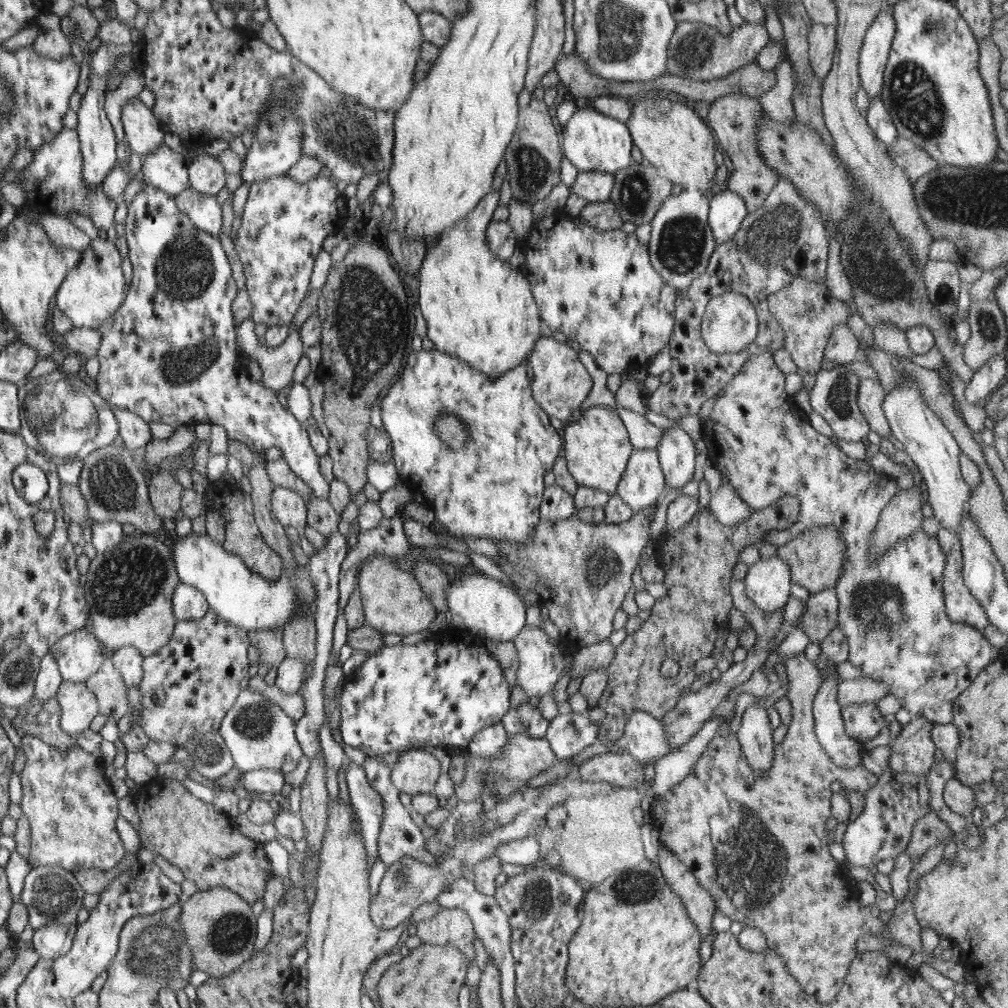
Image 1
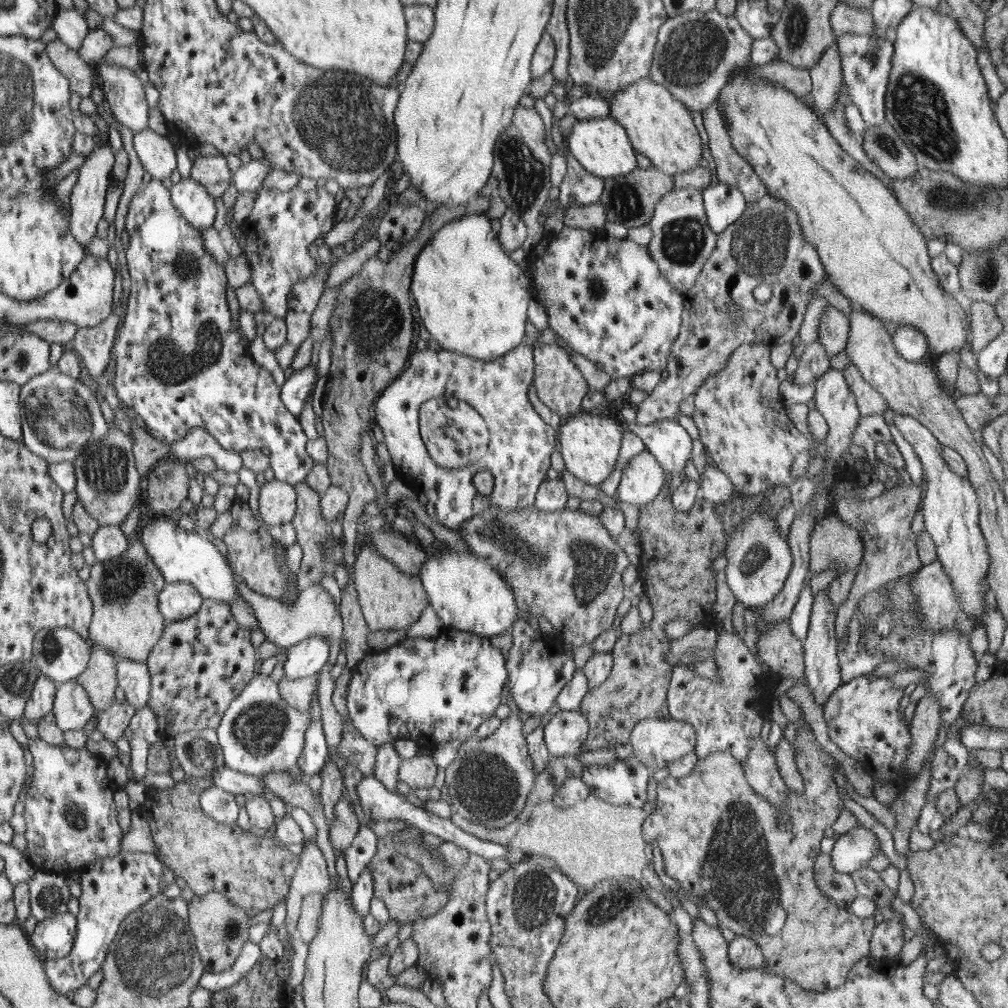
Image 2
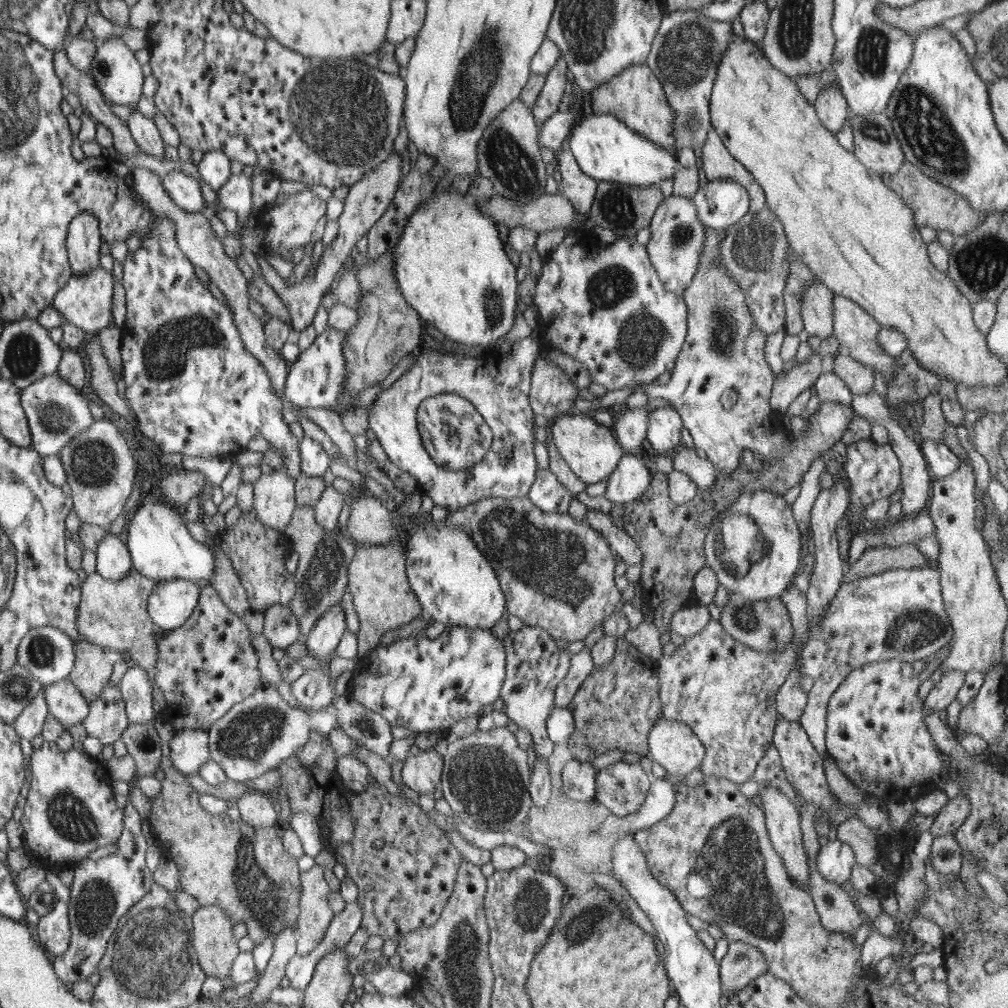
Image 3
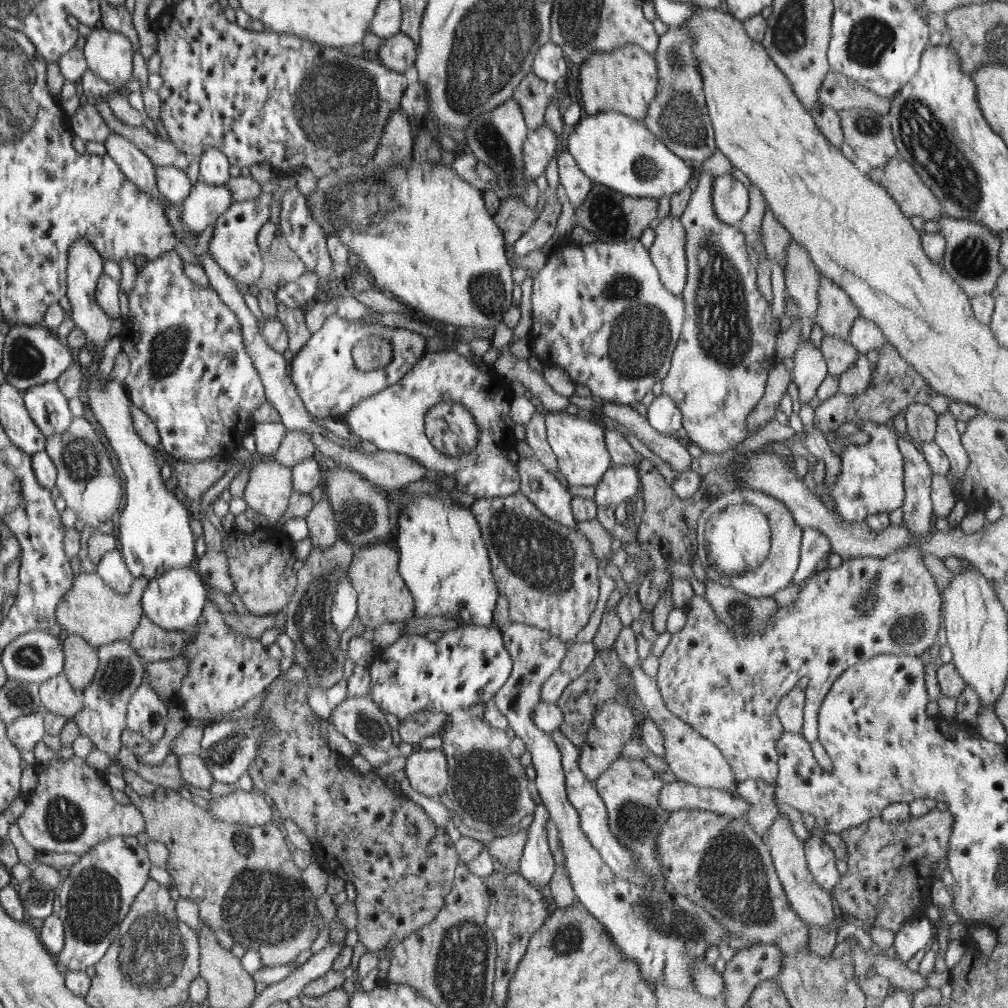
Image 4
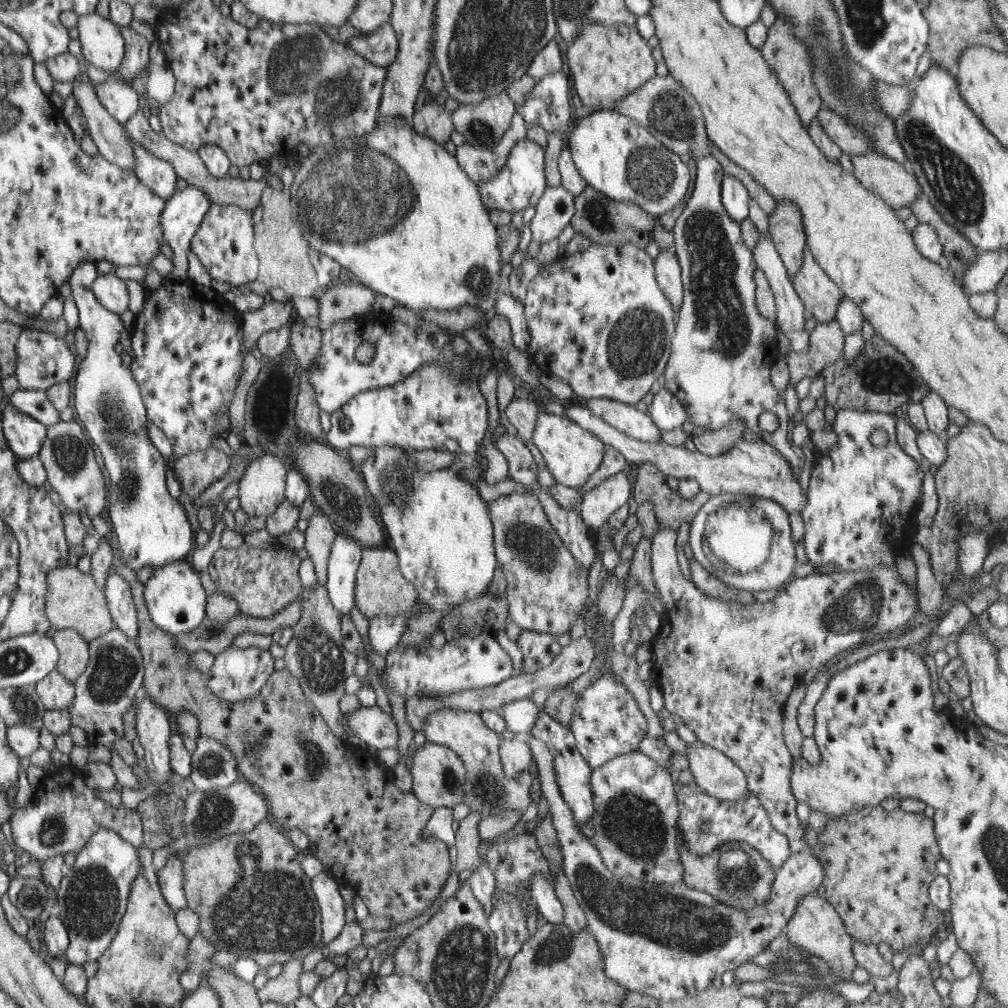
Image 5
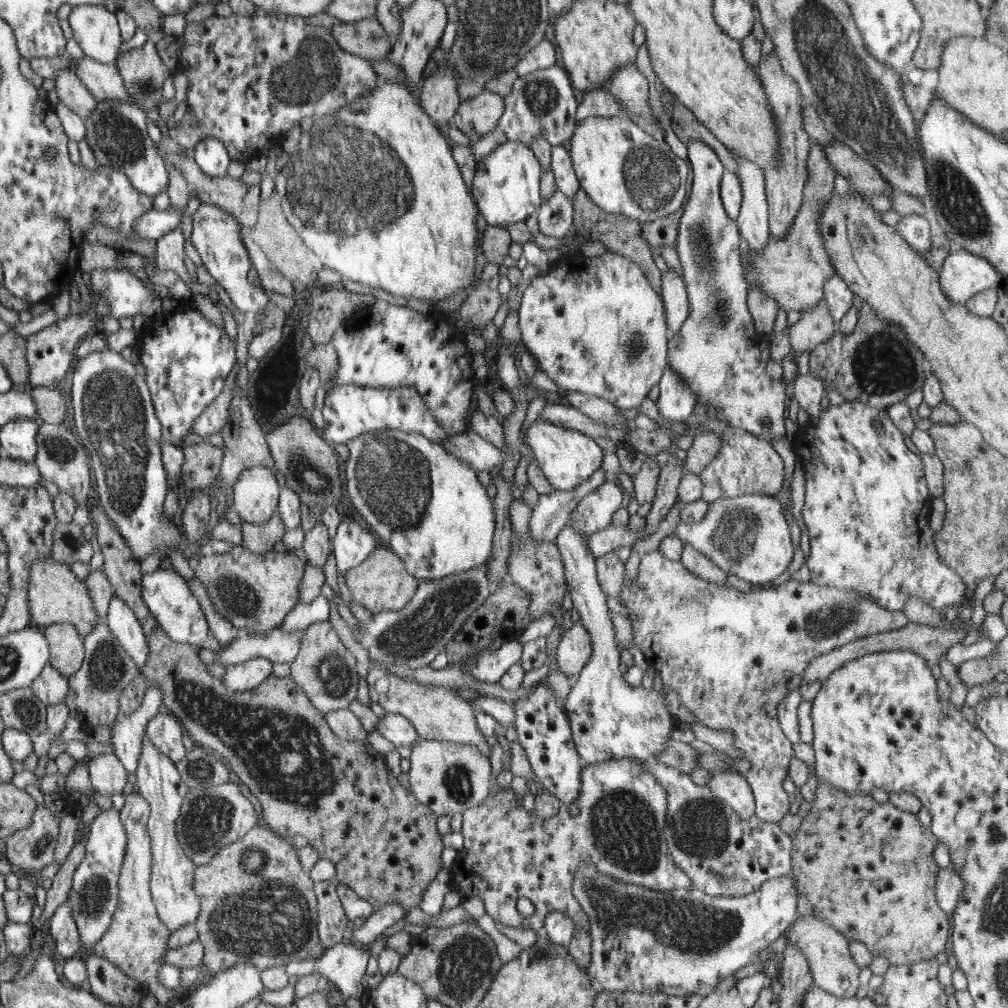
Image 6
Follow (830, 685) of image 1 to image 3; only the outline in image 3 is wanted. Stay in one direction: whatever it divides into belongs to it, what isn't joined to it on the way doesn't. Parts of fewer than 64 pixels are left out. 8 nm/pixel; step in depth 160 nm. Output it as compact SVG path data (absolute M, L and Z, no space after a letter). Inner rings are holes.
M838 476L835 478L835 485L828 490L821 490L814 502L810 521L811 530L813 532L816 558L814 571L809 580L809 587L805 593L807 598L807 614L809 616L823 616L827 612L832 599L840 588L846 569L842 565L840 553L838 553L839 542L837 541L837 522L841 520L843 515L848 511L848 493L846 487Z

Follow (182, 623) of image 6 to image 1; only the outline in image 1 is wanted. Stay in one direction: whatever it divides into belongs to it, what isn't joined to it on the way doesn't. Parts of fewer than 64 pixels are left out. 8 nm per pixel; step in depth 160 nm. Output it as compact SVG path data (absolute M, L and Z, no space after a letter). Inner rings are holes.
M182 582L173 594L173 611L178 621L200 620L210 609L205 593Z

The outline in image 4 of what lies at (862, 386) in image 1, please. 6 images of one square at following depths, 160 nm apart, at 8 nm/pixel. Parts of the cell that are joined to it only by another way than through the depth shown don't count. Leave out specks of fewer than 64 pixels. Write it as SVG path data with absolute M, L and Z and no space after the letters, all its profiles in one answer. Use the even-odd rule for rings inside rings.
M824 334L819 349L826 362L827 372L832 377L840 378L858 361L859 350L843 338Z

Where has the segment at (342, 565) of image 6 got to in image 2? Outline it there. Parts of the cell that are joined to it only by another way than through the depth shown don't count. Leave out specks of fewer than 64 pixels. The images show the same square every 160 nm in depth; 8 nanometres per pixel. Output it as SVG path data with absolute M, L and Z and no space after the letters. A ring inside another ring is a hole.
M310 636L287 650L284 678L296 680L320 671L328 660L330 643L325 636Z

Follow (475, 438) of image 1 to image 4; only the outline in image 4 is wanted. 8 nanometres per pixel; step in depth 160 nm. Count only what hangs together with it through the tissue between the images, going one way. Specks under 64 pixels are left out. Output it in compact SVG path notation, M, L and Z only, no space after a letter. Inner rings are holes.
M460 350L457 351L436 351L436 352L425 352L421 356L421 359L418 361L416 366L405 376L404 379L400 380L398 383L394 384L393 387L386 388L385 391L378 392L378 395L366 398L362 400L361 403L357 405L354 409L350 409L348 413L346 413L347 421L344 422L344 425L348 428L350 432L350 436L356 436L360 438L360 440L367 440L378 447L379 452L382 451L394 451L399 452L400 454L405 454L410 458L413 458L416 462L419 462L422 466L425 466L427 470L432 470L432 472L437 472L442 477L452 476L456 480L456 488L455 491L464 492L464 494L475 496L479 499L482 498L495 498L495 497L506 497L514 495L515 492L520 490L521 486L521 475L518 472L517 463L513 463L505 452L508 449L514 448L514 442L511 444L506 444L506 434L510 434L510 430L514 428L514 424L512 424L512 420L510 420L510 388L508 388L508 379L500 376L496 370L491 372L480 372L474 364L472 364L472 360L468 360L468 358L464 358L464 355ZM440 402L458 402L458 404L462 404L472 417L474 417L474 424L478 426L478 430L480 430L480 437L478 437L478 445L476 445L476 449L470 452L469 454L463 454L462 456L450 456L448 454L442 454L440 451L436 450L430 441L428 441L428 437L426 437L426 425L424 425L424 416L428 414L428 410L432 408L432 406L436 406L436 404L440 404Z

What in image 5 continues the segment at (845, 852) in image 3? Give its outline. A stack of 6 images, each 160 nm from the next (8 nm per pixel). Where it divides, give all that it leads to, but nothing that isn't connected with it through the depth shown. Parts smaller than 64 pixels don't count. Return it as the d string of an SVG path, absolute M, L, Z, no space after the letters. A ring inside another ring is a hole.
M529 735L524 737L529 743L533 760L537 764L541 794L546 797L549 812L553 817L553 825L563 857L563 872L570 884L570 890L574 892L574 898L578 899L590 932L597 937L599 952L603 954L606 976L629 992L646 994L663 1003L692 998L708 990L715 976L750 962L753 956L766 950L768 943L772 942L789 924L799 900L806 894L815 892L824 881L824 868L808 848L798 854L792 854L787 862L782 863L775 872L774 883L770 887L770 897L762 902L762 905L754 906L754 909L734 909L733 906L722 904L709 893L698 892L686 884L672 886L618 876L606 868L600 852L590 844L588 837L581 835L579 825L559 791L553 754L546 743Z

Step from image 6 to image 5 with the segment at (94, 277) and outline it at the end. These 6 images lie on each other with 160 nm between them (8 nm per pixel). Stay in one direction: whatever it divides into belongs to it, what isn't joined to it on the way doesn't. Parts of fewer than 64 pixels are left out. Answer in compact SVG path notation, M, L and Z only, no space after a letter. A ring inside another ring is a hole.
M107 273L106 275L98 275L93 282L92 290L98 302L116 314L122 314L124 310L128 310L128 290L124 280L116 278L115 273Z

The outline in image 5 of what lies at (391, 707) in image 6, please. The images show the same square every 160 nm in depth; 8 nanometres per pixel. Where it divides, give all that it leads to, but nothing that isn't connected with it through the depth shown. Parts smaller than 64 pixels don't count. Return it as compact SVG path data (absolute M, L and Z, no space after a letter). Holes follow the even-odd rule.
M449 707L435 710L427 716L423 730L427 740L431 743L446 745L460 755L468 769L468 781L464 784L465 798L463 803L477 810L481 818L499 816L506 810L516 810L524 814L531 804L530 784L532 776L527 769L516 776L508 778L504 774L499 746L501 735L486 726L479 713L454 710Z

